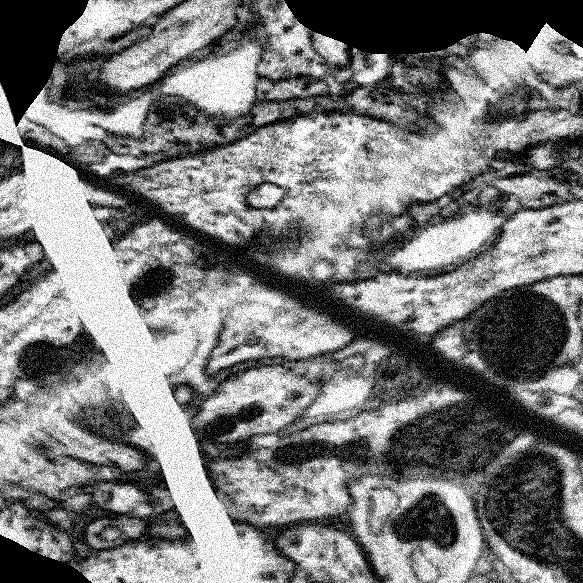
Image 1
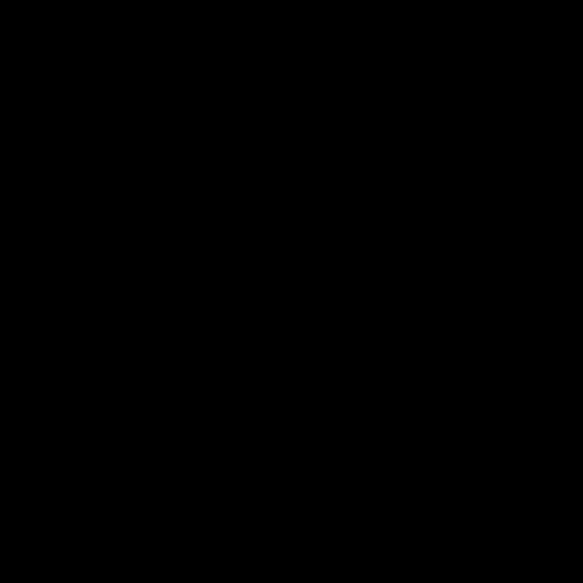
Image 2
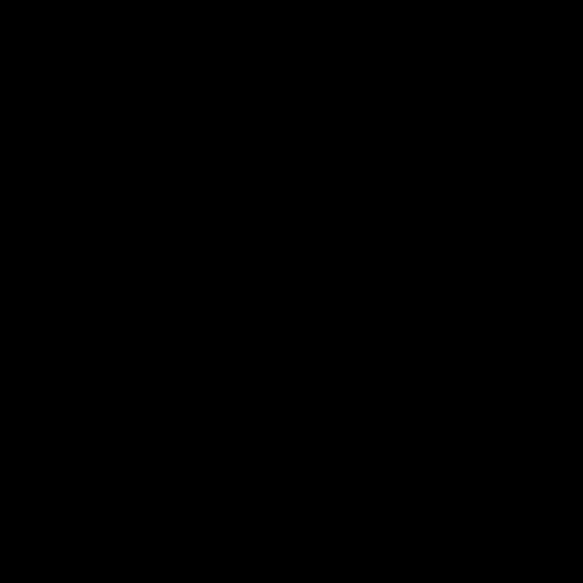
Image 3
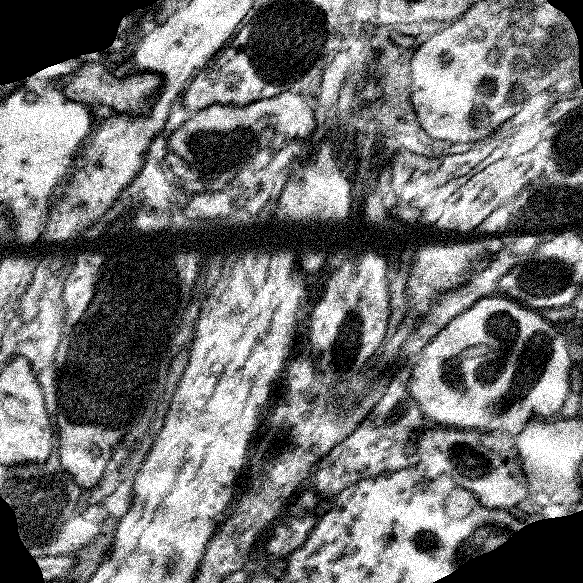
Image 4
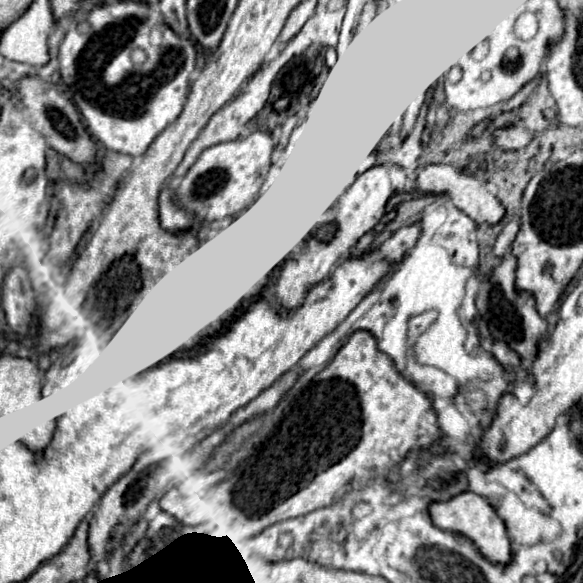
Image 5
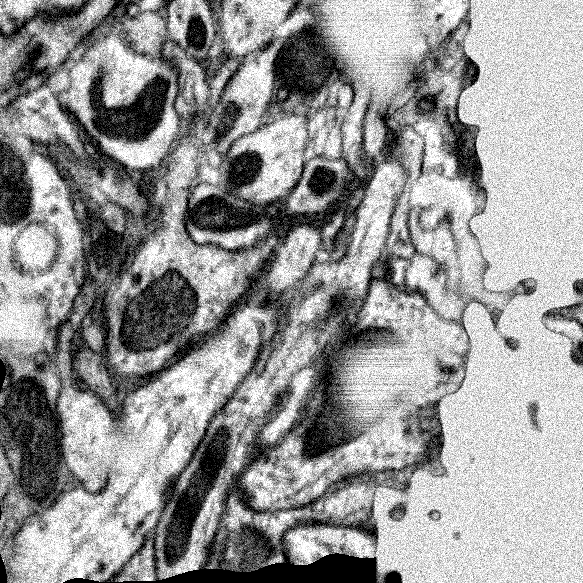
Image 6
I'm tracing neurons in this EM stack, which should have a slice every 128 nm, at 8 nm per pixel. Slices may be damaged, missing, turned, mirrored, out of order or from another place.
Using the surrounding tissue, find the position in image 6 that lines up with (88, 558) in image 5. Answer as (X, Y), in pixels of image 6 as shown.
(160, 560)

